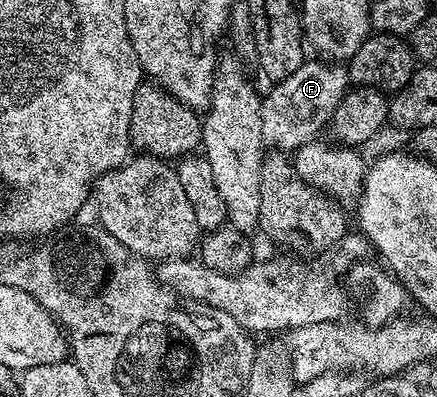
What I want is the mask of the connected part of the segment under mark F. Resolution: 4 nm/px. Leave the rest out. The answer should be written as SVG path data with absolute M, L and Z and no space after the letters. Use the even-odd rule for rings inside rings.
M307 59L296 71L285 74L277 82L277 92L267 92L262 100L263 139L267 146L293 151L315 140L319 134L315 123L326 123L326 115L333 117L351 84L347 66L327 64L325 60Z

